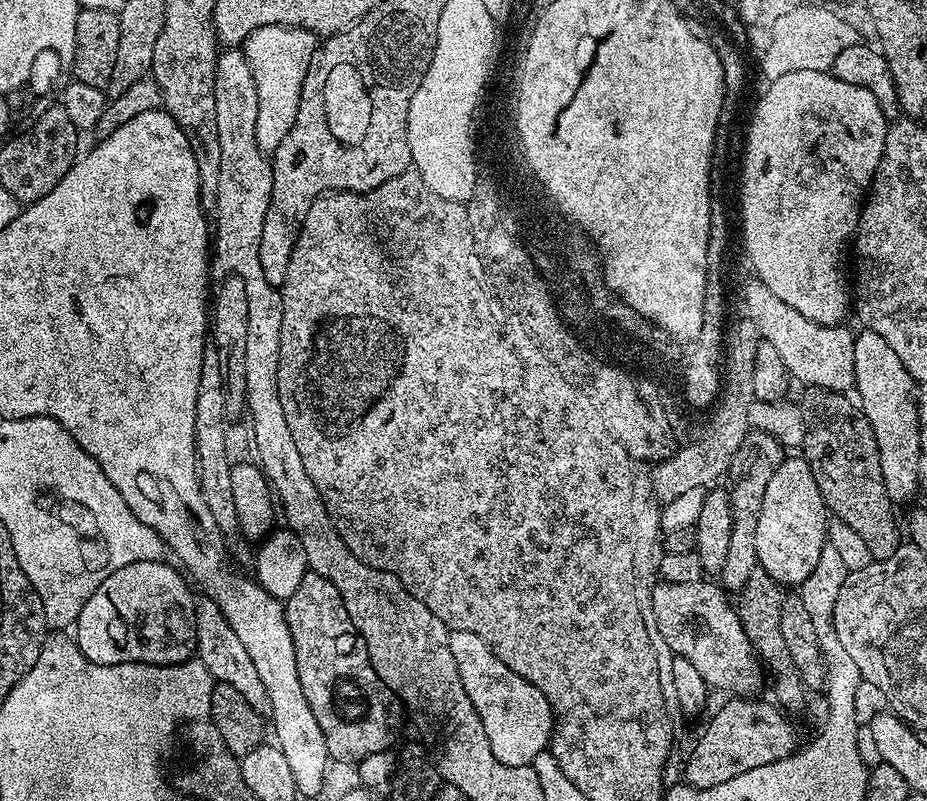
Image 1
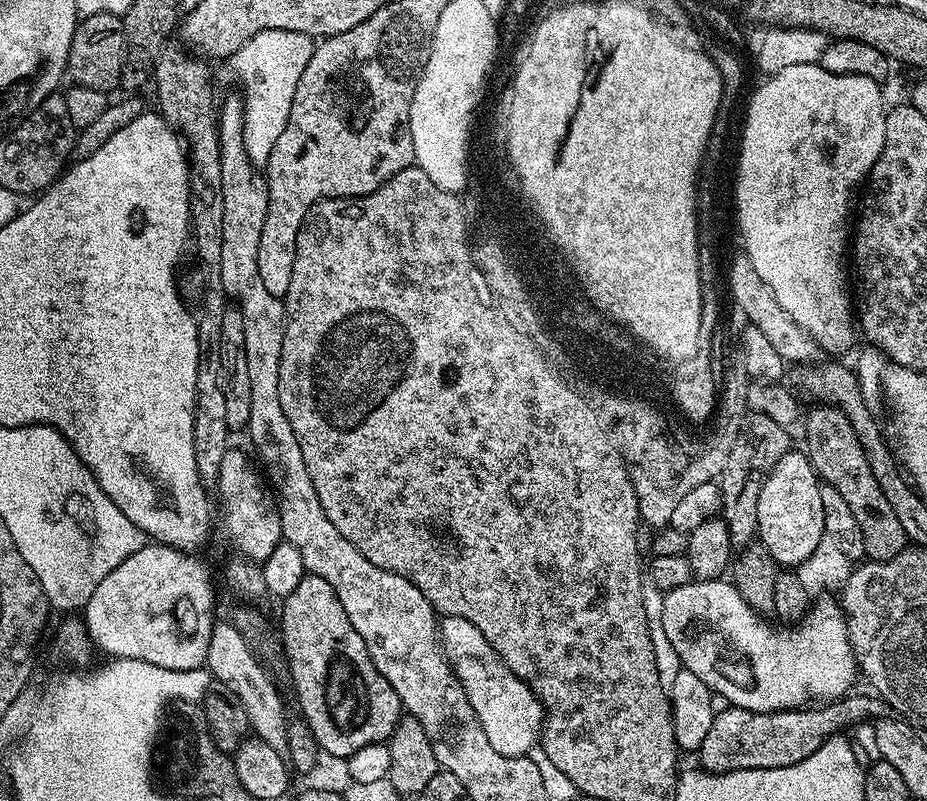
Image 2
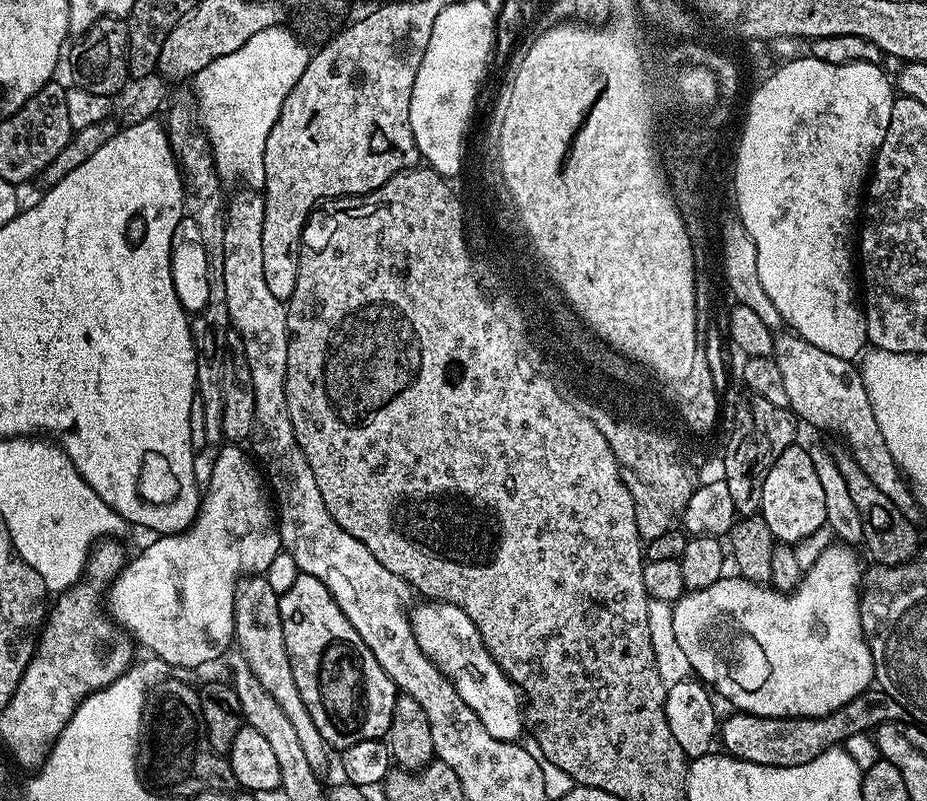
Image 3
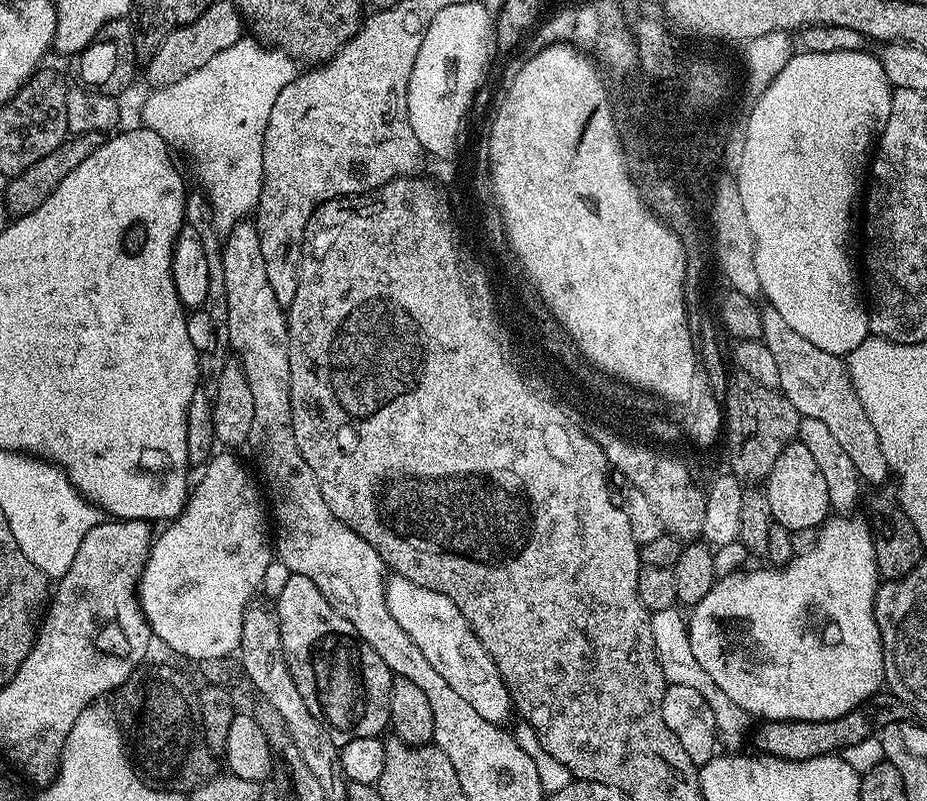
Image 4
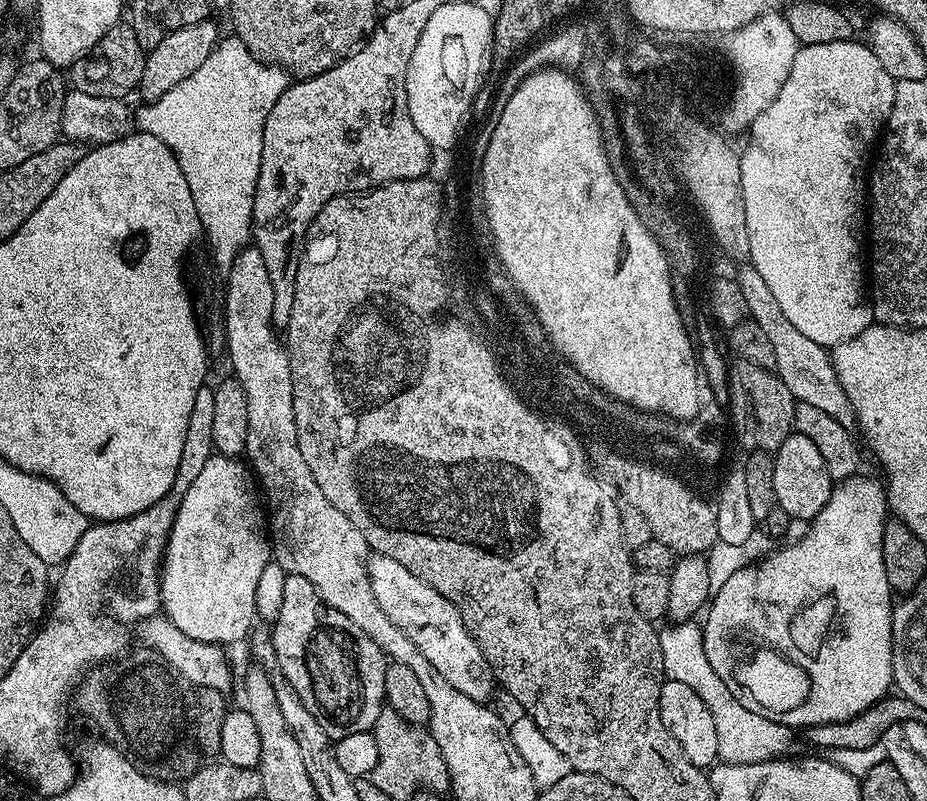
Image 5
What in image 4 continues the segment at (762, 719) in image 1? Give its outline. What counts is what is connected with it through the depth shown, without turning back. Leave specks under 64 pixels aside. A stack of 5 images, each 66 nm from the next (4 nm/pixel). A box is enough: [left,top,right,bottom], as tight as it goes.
[756,690,894,760]

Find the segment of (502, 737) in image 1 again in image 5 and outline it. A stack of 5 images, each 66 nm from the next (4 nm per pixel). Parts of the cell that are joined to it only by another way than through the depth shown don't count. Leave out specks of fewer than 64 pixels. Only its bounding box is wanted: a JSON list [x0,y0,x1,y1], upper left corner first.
[368,555,493,701]

